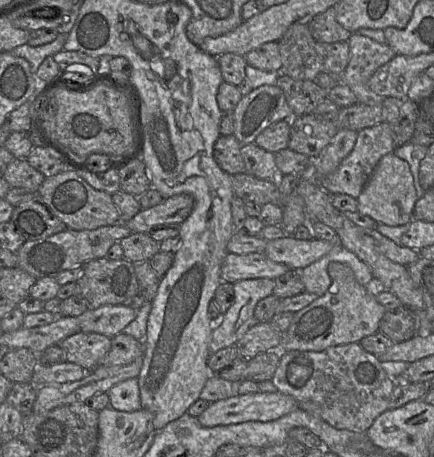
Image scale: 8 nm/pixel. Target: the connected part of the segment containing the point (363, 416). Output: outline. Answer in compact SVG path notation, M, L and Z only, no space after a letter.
M359 343L333 346L323 351L280 352L279 364L271 382L277 391L295 399L300 409L319 417L336 429L357 434L365 434L374 420L389 410L390 397L396 385L395 380L383 370L378 357L366 352Z

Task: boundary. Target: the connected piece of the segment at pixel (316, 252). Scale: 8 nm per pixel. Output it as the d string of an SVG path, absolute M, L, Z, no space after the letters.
M292 236L267 241L264 254L272 261L286 265L290 270L301 271L313 262L319 260L334 247L335 243L326 240L312 239L309 241L297 240Z

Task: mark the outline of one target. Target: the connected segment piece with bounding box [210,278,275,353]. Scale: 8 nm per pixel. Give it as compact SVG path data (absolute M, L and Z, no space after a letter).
M257 278L241 280L233 284L234 303L223 314L222 319L214 324L210 342L210 352L215 353L220 349L234 346L238 340L256 323L254 310L257 303L273 294L274 279Z

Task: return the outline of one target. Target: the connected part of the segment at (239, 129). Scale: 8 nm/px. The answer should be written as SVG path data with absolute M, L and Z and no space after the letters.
M263 85L243 96L233 115L233 136L243 146L254 143L256 137L270 125L291 120L292 110L277 85Z

